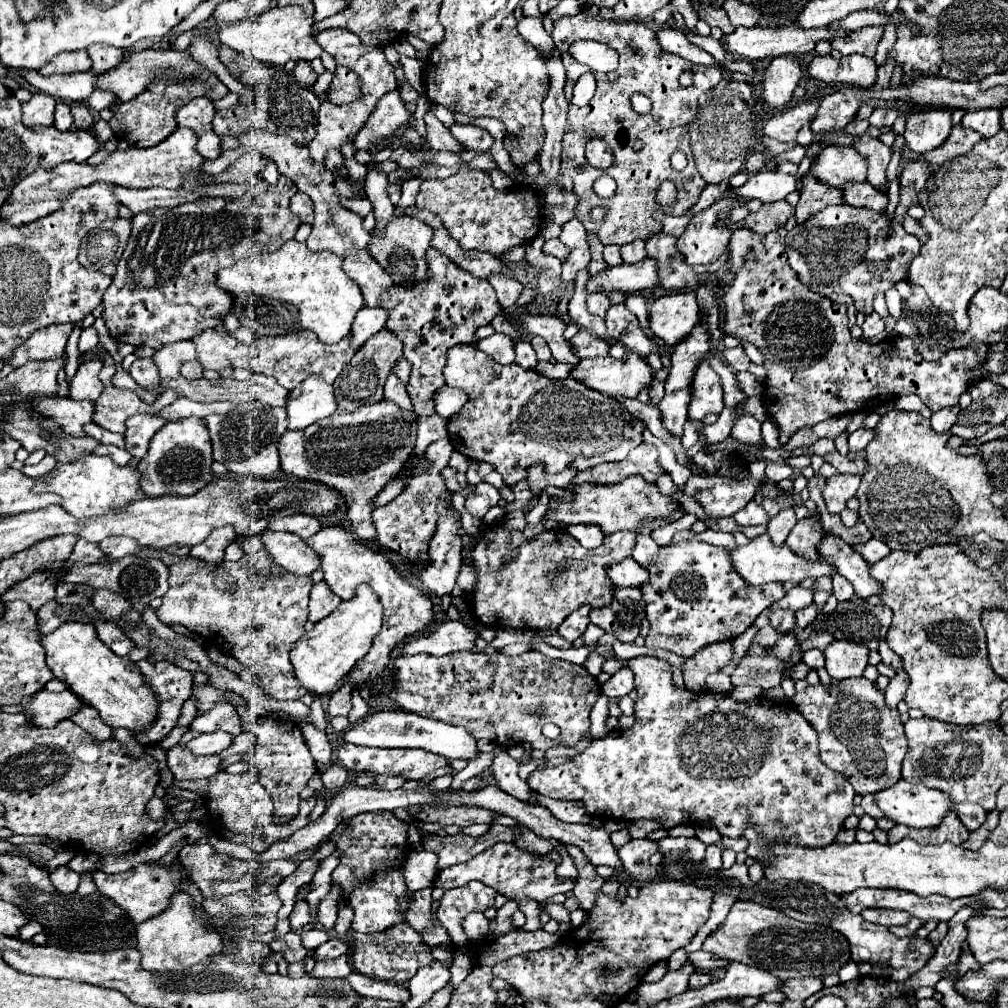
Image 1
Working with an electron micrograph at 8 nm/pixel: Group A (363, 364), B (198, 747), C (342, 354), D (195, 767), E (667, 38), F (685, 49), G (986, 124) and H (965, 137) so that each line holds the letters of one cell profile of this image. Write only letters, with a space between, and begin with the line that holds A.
A
B
C
D
E F
G
H

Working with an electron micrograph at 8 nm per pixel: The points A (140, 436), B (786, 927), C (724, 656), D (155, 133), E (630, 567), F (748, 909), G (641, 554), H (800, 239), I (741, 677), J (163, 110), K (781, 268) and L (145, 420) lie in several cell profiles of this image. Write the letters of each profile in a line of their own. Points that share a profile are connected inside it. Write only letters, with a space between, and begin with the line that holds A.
A L
B F
C
D J
E
G
H
I
K

